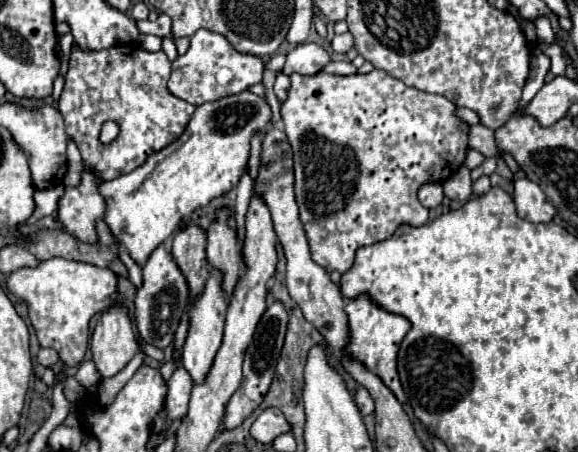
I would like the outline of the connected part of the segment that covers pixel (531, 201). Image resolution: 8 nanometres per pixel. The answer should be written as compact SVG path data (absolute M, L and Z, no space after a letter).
M515 179L513 201L517 215L531 223L549 223L555 215L555 207L543 193L543 189L531 179Z

